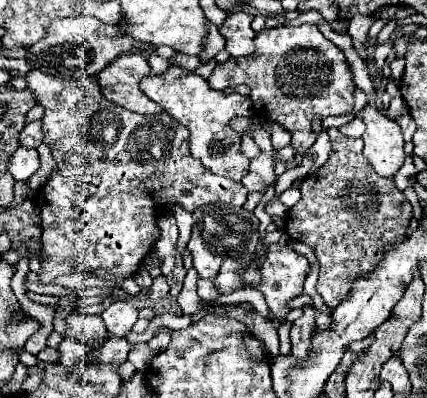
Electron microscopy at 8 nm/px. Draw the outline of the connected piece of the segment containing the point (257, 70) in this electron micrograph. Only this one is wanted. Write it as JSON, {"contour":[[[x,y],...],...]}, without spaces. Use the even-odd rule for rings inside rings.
{"contour":[[[303,24],[299,28],[289,28],[289,26],[277,26],[273,30],[261,30],[255,36],[255,52],[251,56],[243,56],[243,58],[229,58],[223,64],[217,64],[215,70],[211,72],[211,76],[207,78],[207,84],[215,90],[225,90],[225,88],[233,88],[237,84],[245,84],[251,88],[251,102],[255,110],[263,110],[263,114],[257,114],[263,120],[271,120],[277,122],[281,126],[285,126],[285,130],[289,130],[293,134],[291,144],[295,148],[297,154],[305,154],[313,142],[315,136],[311,134],[311,120],[313,116],[339,116],[339,114],[349,114],[353,108],[353,76],[349,72],[347,60],[341,52],[341,48],[337,48],[333,42],[329,42],[317,26],[313,24]]]}

